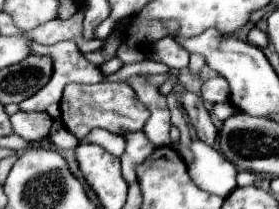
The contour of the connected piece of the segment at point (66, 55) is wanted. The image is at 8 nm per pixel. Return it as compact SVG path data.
M60 41L56 45L40 45L40 43L30 43L30 53L32 55L40 55L40 57L50 57L52 59L52 65L54 65L54 73L48 81L46 87L42 87L38 93L34 93L32 97L28 97L26 101L20 103L20 109L22 111L46 111L46 107L50 103L58 103L60 97L62 97L62 91L68 83L100 83L104 81L108 75L102 73L102 69L94 63L90 63L86 57L82 57L82 51L78 49L78 45L74 41Z

